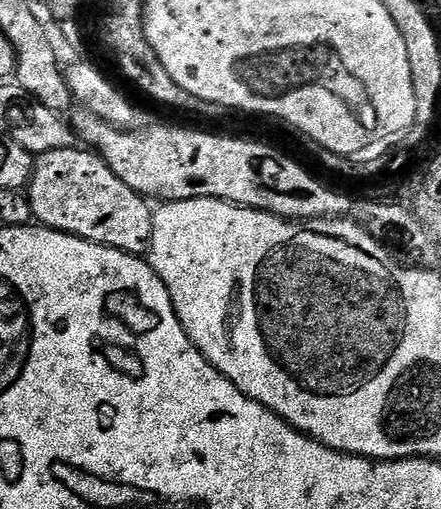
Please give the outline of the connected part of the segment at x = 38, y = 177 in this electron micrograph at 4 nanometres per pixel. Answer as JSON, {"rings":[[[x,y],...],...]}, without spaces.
{"rings":[[[80,147],[51,150],[36,157],[33,176],[27,185],[34,221],[57,232],[77,236],[80,240],[90,240],[92,244],[105,244],[108,248],[119,248],[133,256],[144,257],[148,253],[149,239],[153,233],[154,209],[149,208],[150,201],[131,190],[131,186],[116,176],[96,152]]]}

